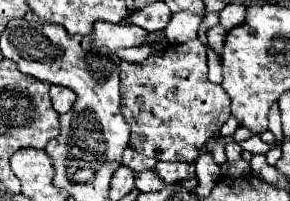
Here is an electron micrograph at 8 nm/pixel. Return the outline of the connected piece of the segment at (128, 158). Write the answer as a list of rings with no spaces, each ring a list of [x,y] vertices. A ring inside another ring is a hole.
[[[127,147],[125,153],[123,153],[123,165],[127,165],[127,167],[131,167],[133,171],[141,173],[141,171],[145,171],[145,169],[155,169],[157,161],[151,159],[151,157],[141,155],[141,153],[135,151],[133,147]]]

